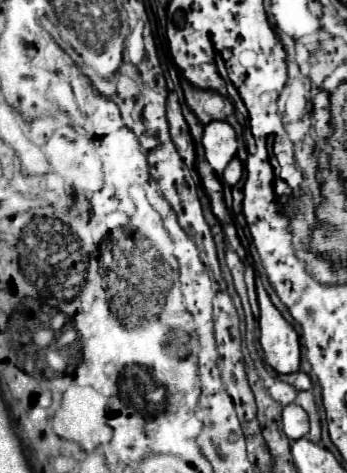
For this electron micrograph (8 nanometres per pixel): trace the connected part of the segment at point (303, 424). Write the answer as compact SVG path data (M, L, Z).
M295 403L283 407L283 431L291 441L297 441L309 433L309 417L303 407Z

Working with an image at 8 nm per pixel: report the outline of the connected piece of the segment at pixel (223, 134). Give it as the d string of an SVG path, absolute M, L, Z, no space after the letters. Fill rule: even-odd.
M205 125L203 131L203 147L209 165L215 169L215 173L221 177L229 159L237 153L237 137L233 127L209 127Z

